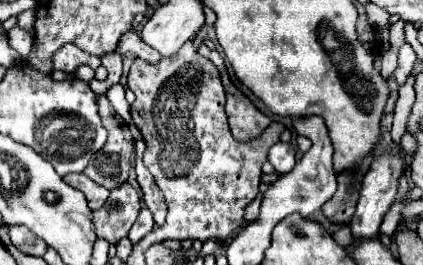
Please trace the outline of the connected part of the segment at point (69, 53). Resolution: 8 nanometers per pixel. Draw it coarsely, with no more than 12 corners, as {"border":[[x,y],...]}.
{"border":[[65,44],[53,54],[53,68],[73,72],[87,64],[93,70],[99,56],[81,52],[75,44]]}

